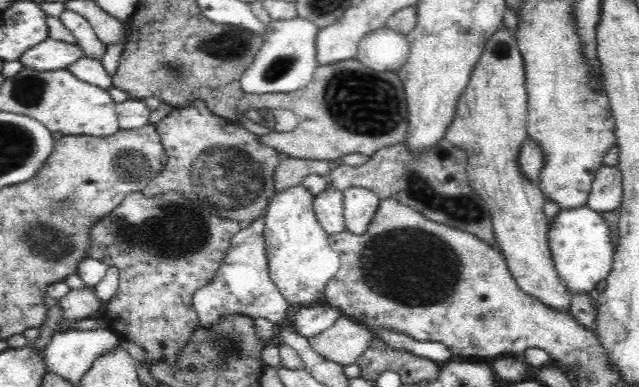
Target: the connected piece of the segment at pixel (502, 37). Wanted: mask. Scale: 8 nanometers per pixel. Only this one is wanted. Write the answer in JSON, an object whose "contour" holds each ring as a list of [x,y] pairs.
{"contour":[[[503,25],[491,36],[491,39],[488,39],[483,53],[475,64],[467,87],[458,99],[455,119],[448,126],[444,138],[453,146],[461,148],[467,156],[467,180],[489,208],[496,241],[499,242],[500,251],[516,285],[551,310],[567,311],[570,309],[569,303],[572,297],[557,275],[549,246],[547,246],[549,220],[544,212],[544,198],[538,184],[529,181],[519,167],[519,152],[528,137],[526,128],[528,95],[524,86],[524,59],[515,39],[515,36]]]}

